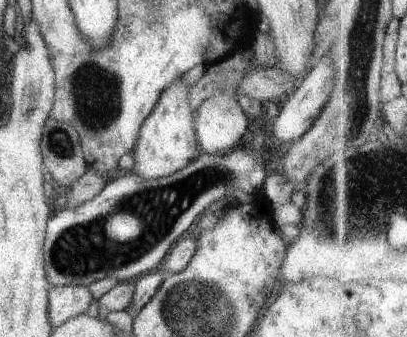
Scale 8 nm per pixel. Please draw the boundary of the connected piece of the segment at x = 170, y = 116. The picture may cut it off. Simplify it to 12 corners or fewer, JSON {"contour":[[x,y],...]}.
{"contour":[[174,79],[142,121],[140,179],[168,177],[201,155],[188,87]]}

